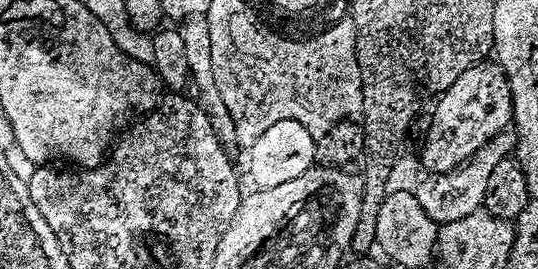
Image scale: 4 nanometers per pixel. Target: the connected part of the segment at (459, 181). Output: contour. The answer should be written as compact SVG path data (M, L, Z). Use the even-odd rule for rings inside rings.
M507 127L496 133L493 138L488 139L471 157L455 168L431 175L431 182L428 186L428 196L421 195L420 206L424 210L425 217L437 225L448 225L451 222L459 222L473 211L479 209L483 200L489 195L490 176L493 175L494 168L504 158L509 157L516 142L519 143L519 133L513 127Z

